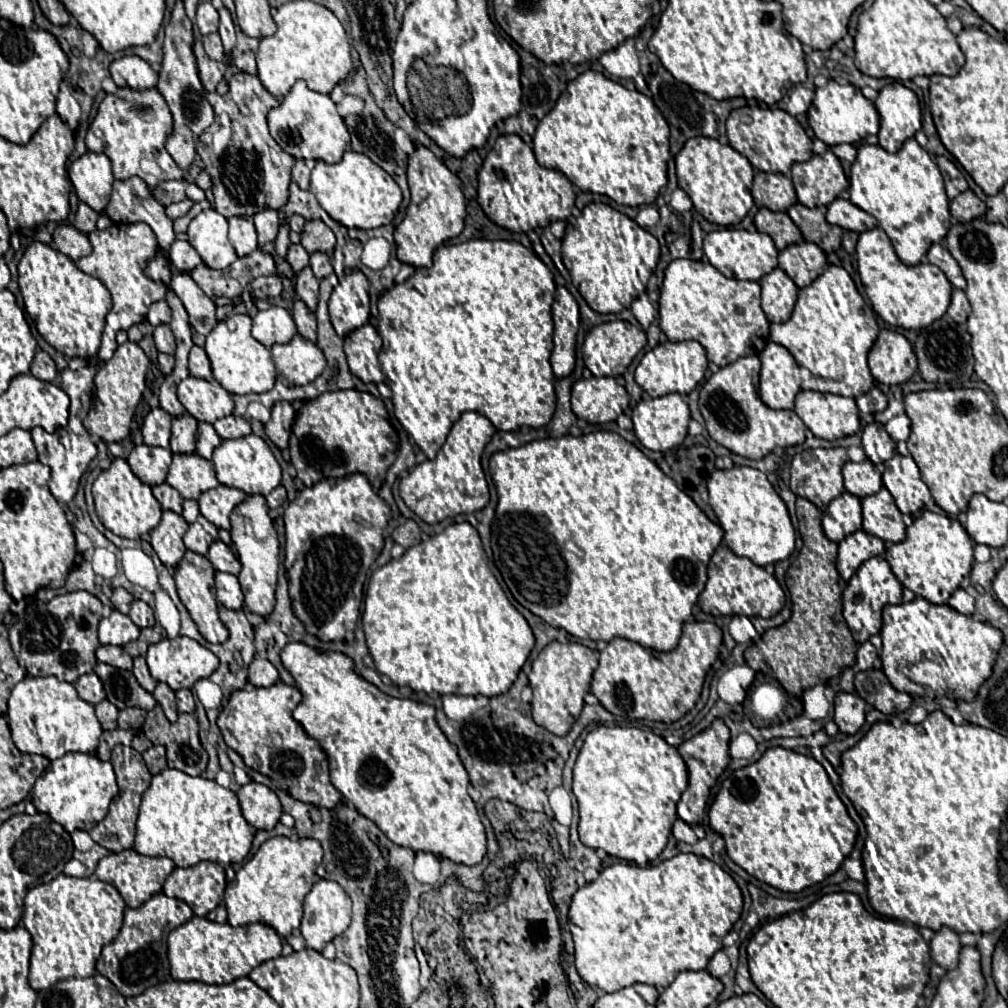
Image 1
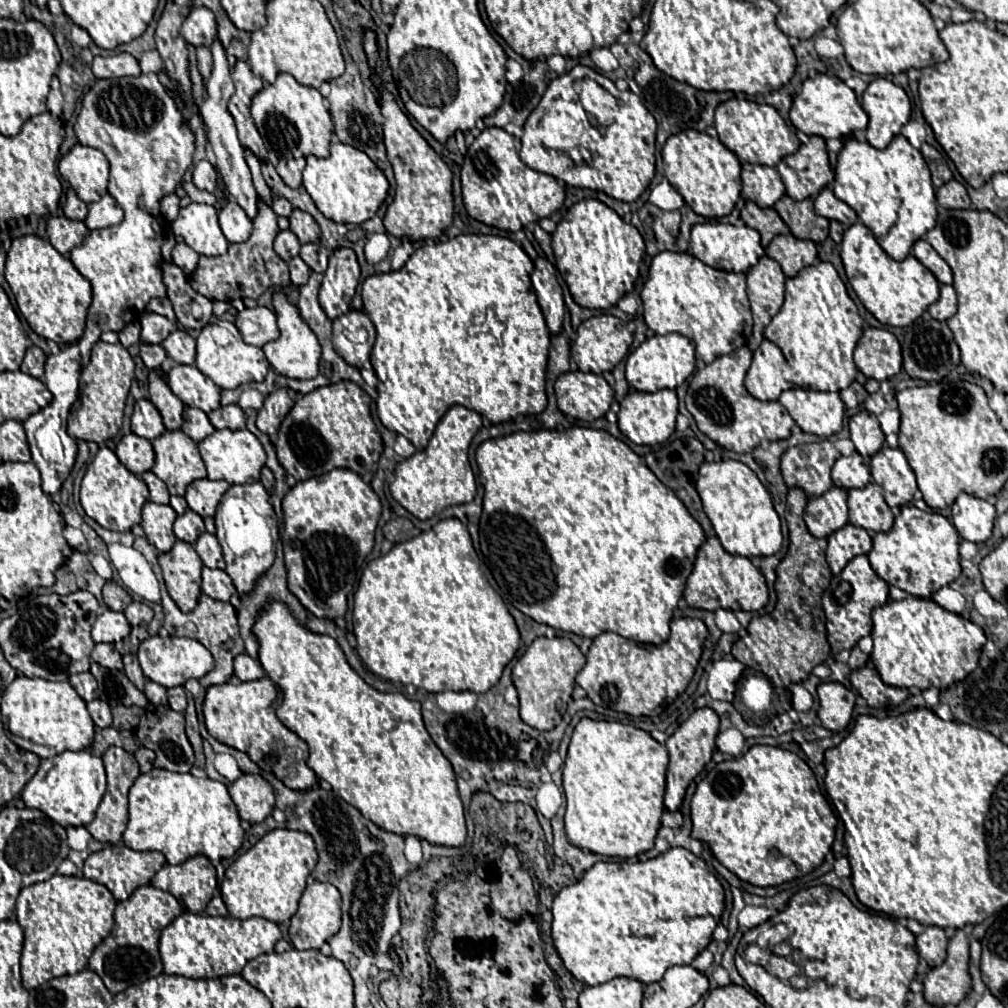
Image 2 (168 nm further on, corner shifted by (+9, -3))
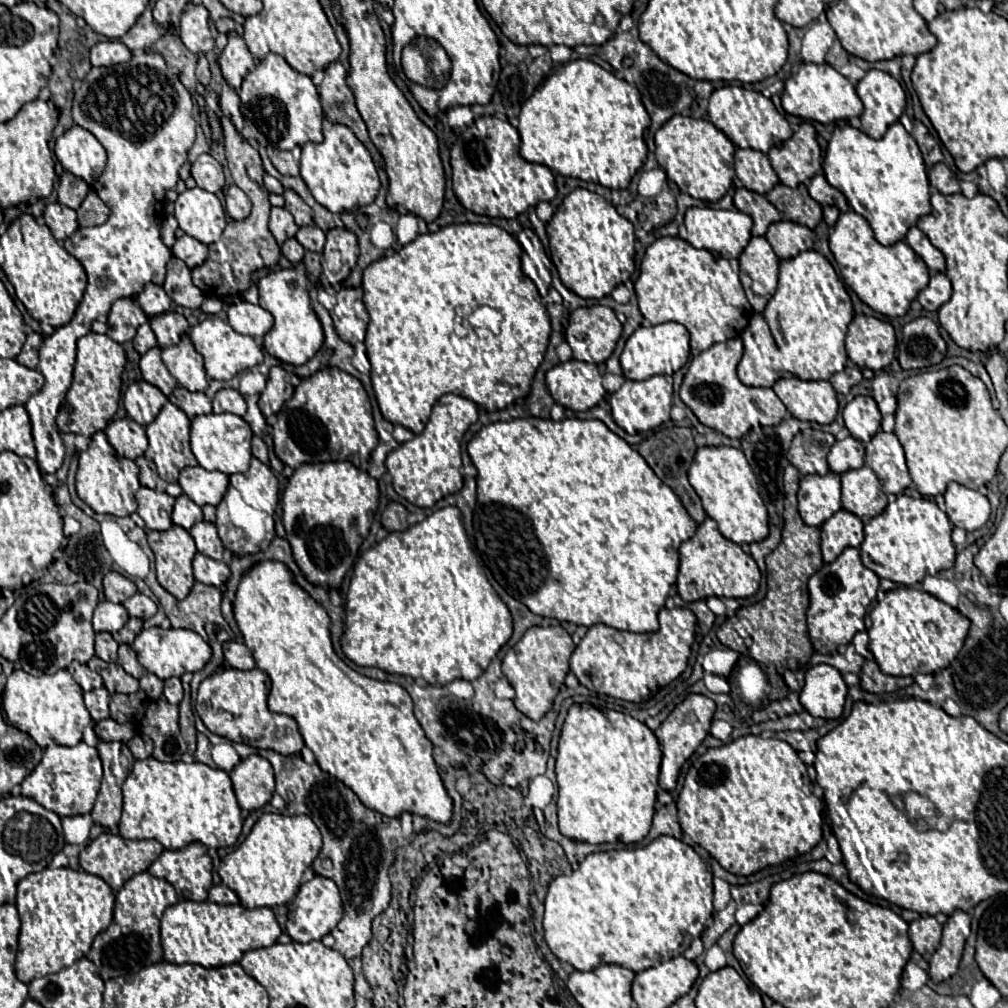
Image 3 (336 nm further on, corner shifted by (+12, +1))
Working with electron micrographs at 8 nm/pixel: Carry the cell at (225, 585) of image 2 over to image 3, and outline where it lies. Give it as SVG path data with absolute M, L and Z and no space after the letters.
M196 553L194 561L194 577L196 581L204 583L204 585L214 585L214 587L222 587L228 579L230 579L230 569L226 563L222 561L214 561L202 553Z

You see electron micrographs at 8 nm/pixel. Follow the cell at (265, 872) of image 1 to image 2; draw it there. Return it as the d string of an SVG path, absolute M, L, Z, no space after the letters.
M273 829L265 833L225 871L221 895L229 909L229 915L235 919L263 917L275 923L287 923L297 911L297 901L315 865L317 851L309 833L291 829Z

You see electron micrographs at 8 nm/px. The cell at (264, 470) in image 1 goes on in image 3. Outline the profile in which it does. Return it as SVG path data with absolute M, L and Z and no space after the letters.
M212 413L212 415L200 415L200 417L192 419L192 427L190 427L192 453L196 455L198 463L206 471L220 471L226 475L244 473L250 467L250 459L252 459L250 441L252 441L252 429L238 415L232 415L232 413L216 415L216 413Z

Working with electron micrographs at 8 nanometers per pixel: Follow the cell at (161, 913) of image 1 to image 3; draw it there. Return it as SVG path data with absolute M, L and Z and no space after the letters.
M150 873L134 875L118 893L114 905L114 921L106 931L102 931L86 957L98 967L98 973L104 981L114 977L124 977L138 973L146 965L154 965L162 961L162 945L160 945L160 917L166 907L176 905L178 897L174 887L164 881L156 879Z

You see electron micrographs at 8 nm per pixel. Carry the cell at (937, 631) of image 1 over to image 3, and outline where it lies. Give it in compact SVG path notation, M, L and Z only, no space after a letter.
M896 587L880 597L874 605L870 635L870 651L886 675L894 677L914 677L918 673L938 673L954 661L966 641L970 621L950 605L940 599L916 589L916 587Z

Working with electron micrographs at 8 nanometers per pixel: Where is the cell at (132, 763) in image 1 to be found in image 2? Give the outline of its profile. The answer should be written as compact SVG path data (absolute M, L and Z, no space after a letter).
M109 747L103 755L103 763L105 763L105 771L107 771L107 791L105 791L105 795L97 807L95 819L87 825L87 829L97 841L113 845L113 843L121 841L123 831L127 827L127 819L129 819L127 817L127 791L135 783L135 779L139 777L141 771L139 771L135 757L121 747Z

